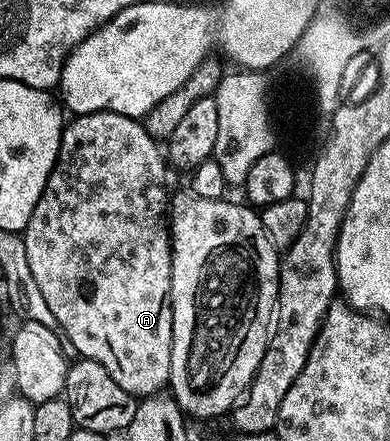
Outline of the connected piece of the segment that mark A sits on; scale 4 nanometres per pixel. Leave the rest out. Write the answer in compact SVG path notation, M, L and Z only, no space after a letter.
M92 112L86 116L74 115L73 121L64 125L61 133L61 145L57 155L57 165L47 178L47 186L35 206L35 214L31 214L31 222L27 222L23 239L26 246L27 263L31 268L36 285L43 292L43 301L53 316L53 323L60 335L67 341L68 347L74 348L78 357L99 361L104 370L111 374L123 388L136 398L158 395L165 383L171 380L171 346L173 345L173 311L171 310L171 262L173 246L170 232L171 195L165 185L165 168L167 156L162 145L145 129L140 119L114 112Z

